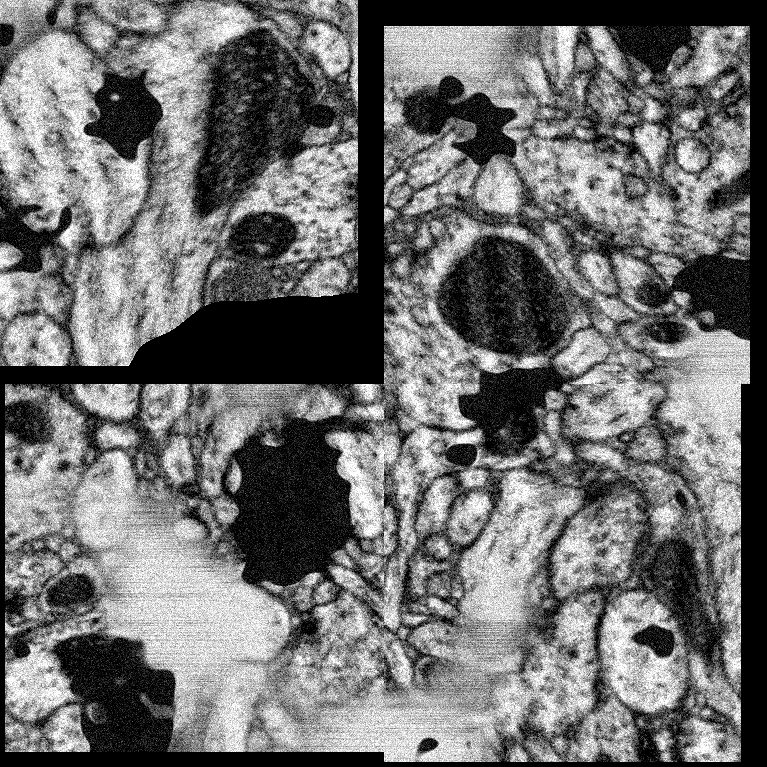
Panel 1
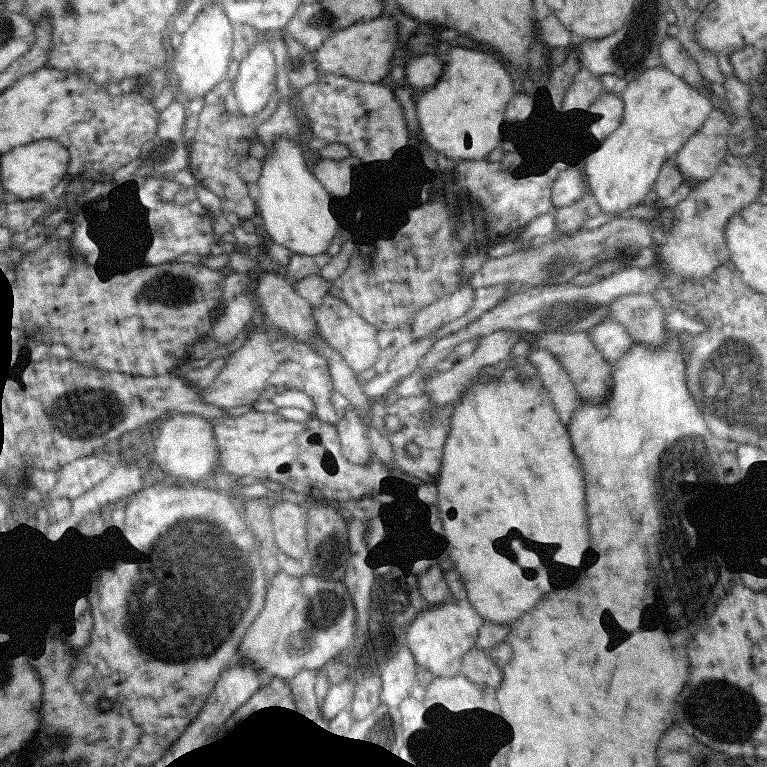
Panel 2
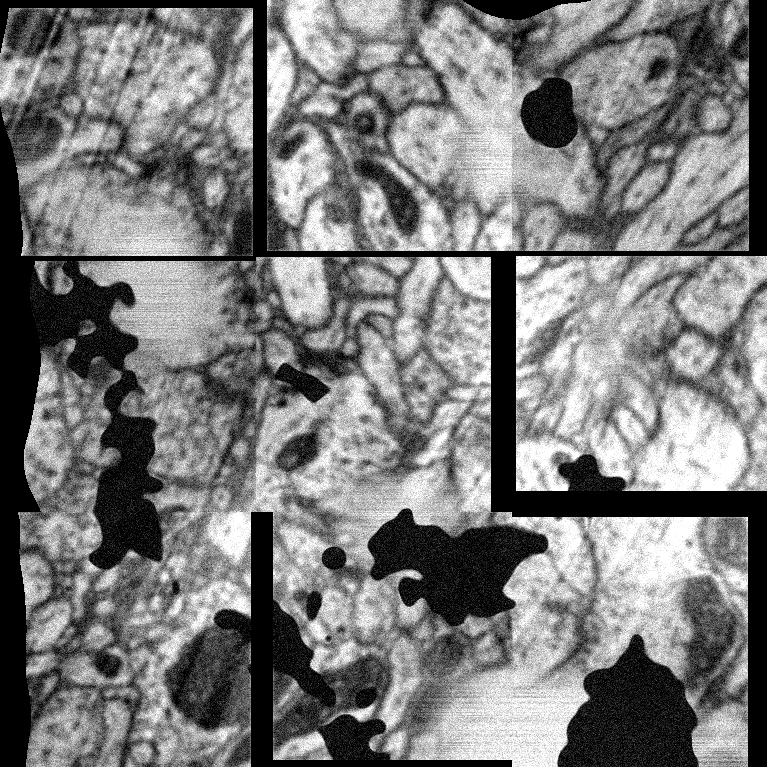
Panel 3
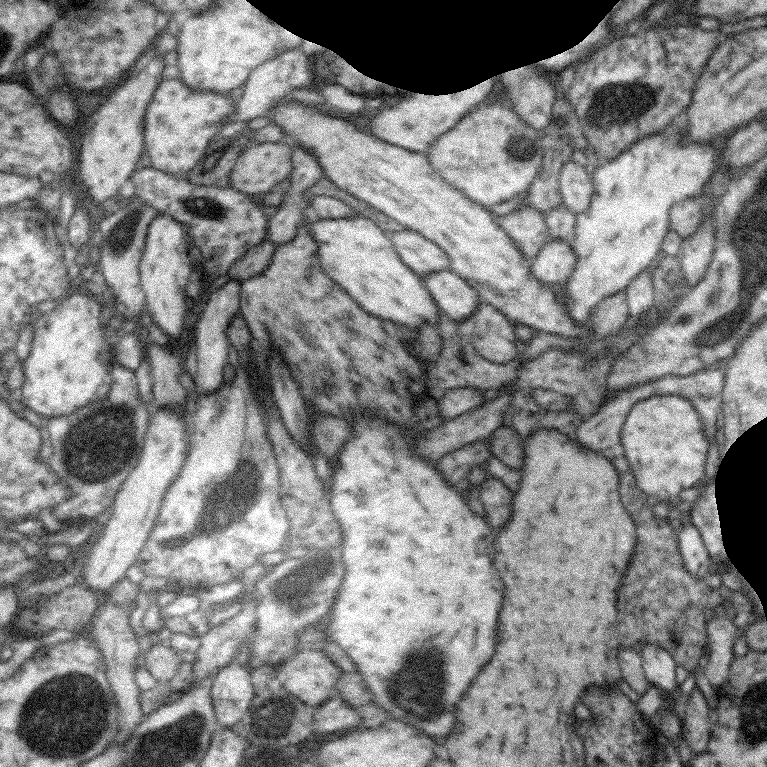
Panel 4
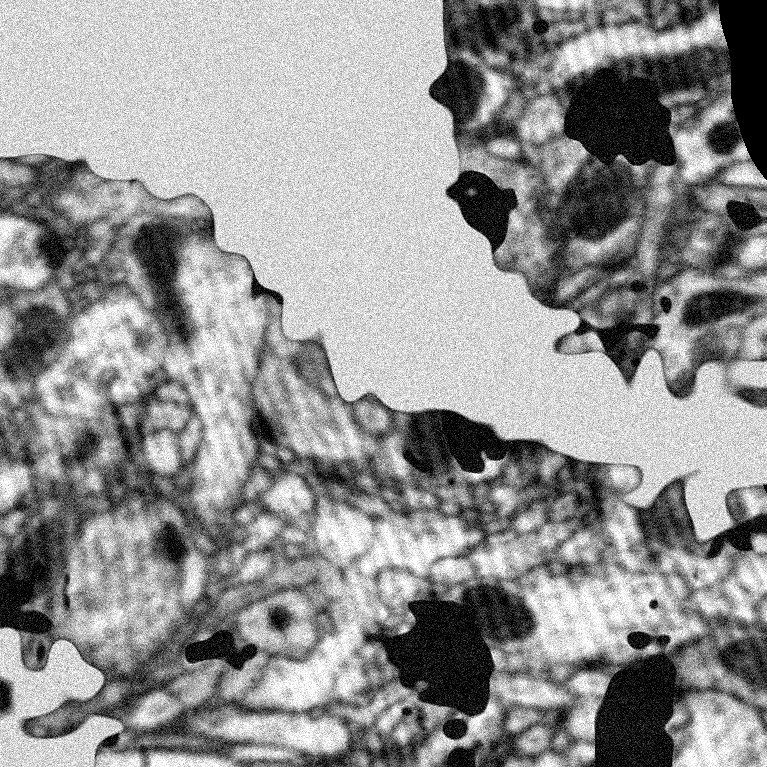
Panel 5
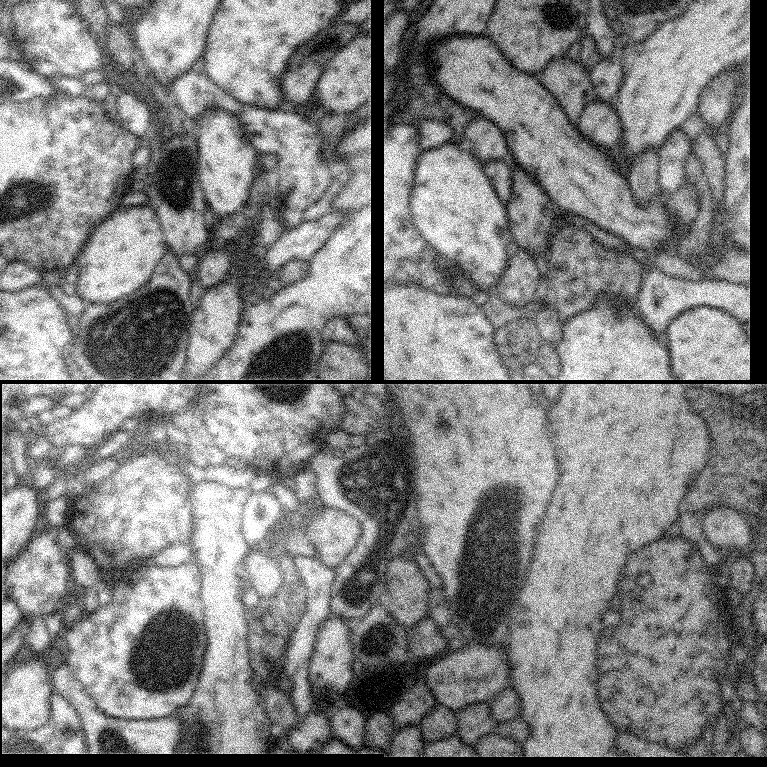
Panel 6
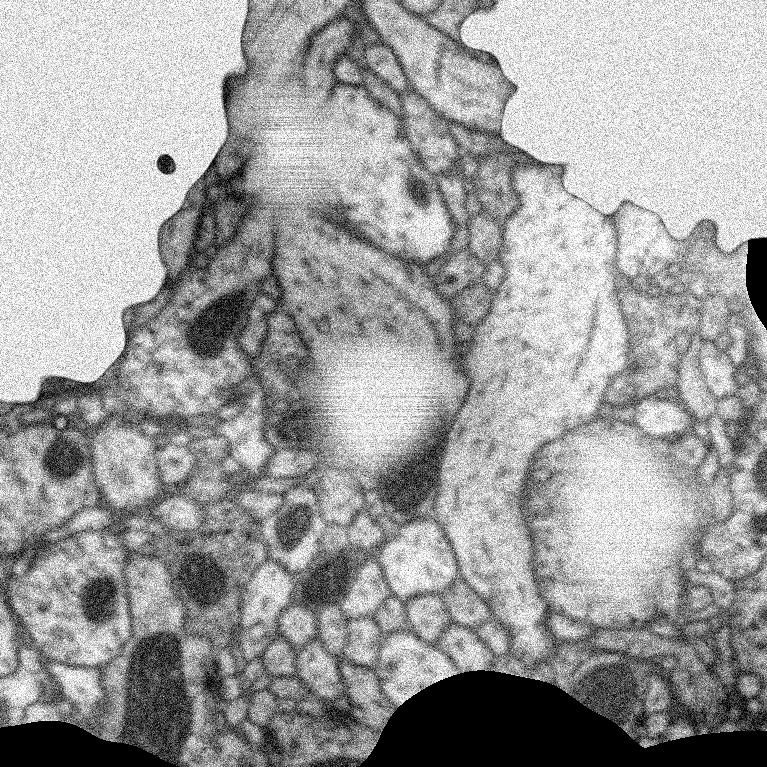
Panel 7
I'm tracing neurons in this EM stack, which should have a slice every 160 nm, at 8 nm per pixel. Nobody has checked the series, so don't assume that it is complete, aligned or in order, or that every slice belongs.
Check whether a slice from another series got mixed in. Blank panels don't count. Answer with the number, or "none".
5

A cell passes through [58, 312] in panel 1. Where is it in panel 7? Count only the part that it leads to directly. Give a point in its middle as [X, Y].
[425, 615]

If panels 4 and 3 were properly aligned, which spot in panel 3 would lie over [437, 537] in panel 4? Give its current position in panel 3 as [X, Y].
[551, 464]

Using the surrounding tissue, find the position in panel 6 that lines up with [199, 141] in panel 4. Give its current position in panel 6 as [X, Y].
[266, 60]

